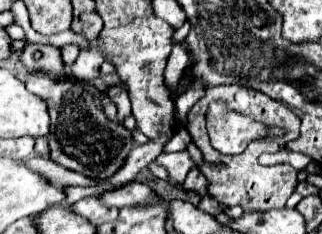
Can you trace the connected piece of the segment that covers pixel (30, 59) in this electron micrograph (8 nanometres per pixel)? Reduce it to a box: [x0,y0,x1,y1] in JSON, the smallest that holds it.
[20,40,64,80]

